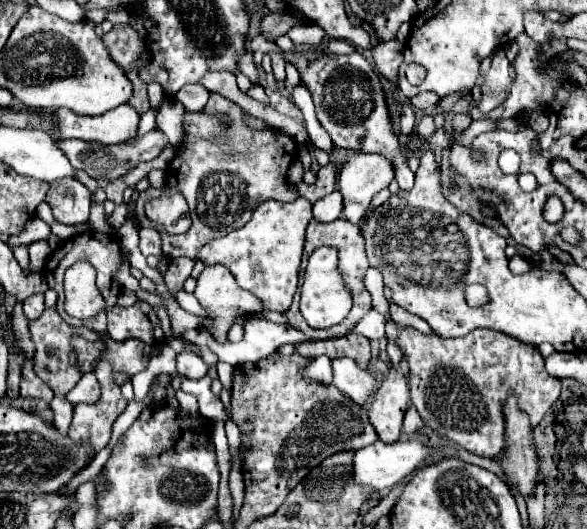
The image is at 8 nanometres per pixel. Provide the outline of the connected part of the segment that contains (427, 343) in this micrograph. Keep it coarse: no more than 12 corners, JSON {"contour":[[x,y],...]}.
{"contour":[[380,271],[364,283],[408,359],[430,429],[466,451],[506,447],[510,393],[532,429],[560,397],[534,345],[398,329]]}

